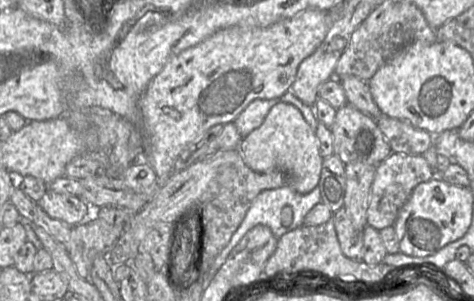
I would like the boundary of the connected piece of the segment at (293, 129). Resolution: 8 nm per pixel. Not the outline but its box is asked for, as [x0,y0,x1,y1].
[236,101,323,194]

